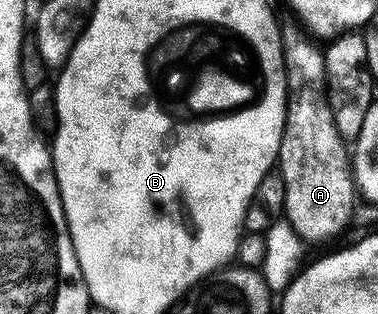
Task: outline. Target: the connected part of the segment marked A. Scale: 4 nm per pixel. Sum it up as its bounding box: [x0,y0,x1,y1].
[275,23,355,245]

